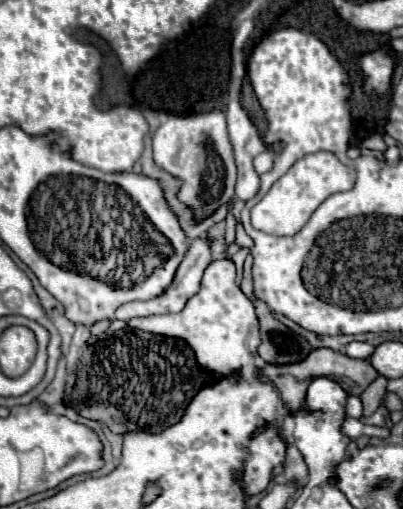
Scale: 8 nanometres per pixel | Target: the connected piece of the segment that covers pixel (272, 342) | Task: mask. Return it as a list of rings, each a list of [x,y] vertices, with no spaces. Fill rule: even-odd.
[[[264,314],[260,318],[260,334],[262,344],[258,346],[258,354],[270,364],[300,362],[312,350],[302,336],[294,334],[274,314]]]

